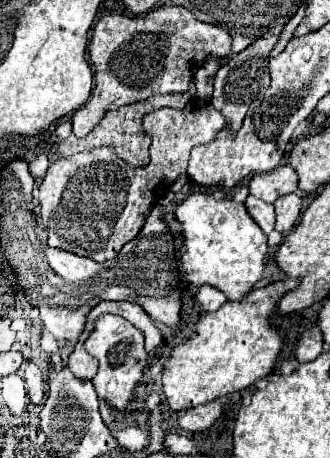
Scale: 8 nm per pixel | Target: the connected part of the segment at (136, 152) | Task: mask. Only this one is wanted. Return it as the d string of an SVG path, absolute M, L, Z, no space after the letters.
M190 80L190 90L186 90L186 94L166 94L166 96L154 96L154 98L146 98L146 102L132 102L132 104L126 104L126 106L120 106L116 110L110 110L102 118L102 122L92 128L88 132L88 136L84 138L76 138L74 134L70 134L66 140L60 140L60 144L56 146L56 152L60 158L68 158L68 156L74 156L82 150L94 150L94 148L112 148L116 152L118 158L122 158L130 168L140 168L140 166L146 166L150 162L150 156L148 156L148 146L150 146L150 138L144 134L142 130L142 116L144 114L150 114L150 112L156 112L164 106L174 106L176 110L184 108L190 100L194 100L196 96L196 80Z

